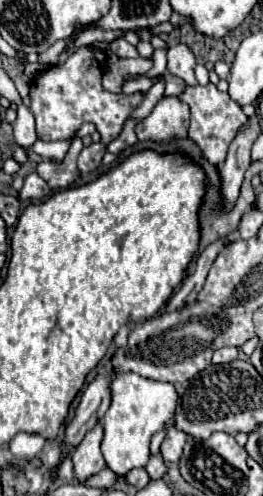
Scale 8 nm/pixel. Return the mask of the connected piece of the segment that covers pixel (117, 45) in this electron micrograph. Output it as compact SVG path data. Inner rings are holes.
M119 38L113 41L110 44L112 51L119 57L119 58L137 58L139 54L136 48L128 43L123 38Z

